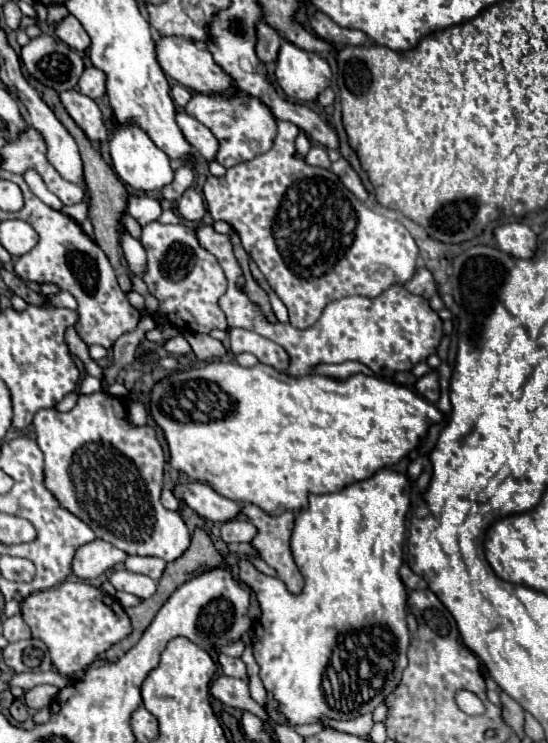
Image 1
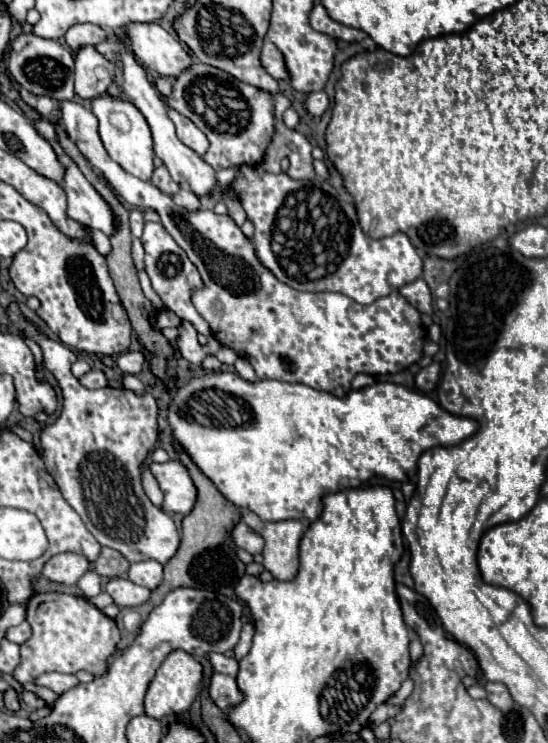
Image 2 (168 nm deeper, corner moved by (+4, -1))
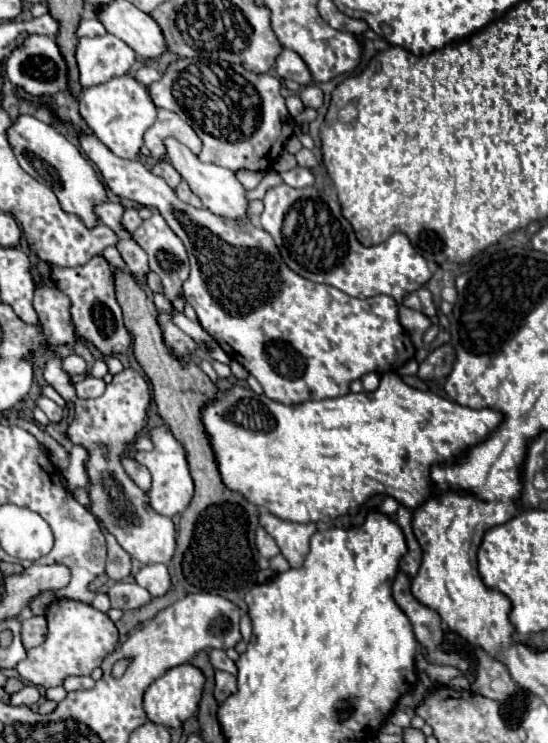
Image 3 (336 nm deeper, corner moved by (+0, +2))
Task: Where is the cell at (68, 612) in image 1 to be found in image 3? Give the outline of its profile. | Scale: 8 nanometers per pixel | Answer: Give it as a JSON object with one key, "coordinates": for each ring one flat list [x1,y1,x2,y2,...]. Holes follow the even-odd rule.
{"coordinates":[[54,600,46,610,46,620,48,636,44,644,30,648,28,658,16,666,22,680,42,688,60,686,68,676,90,676,90,672,116,648,120,638,114,622,104,612,78,600]]}

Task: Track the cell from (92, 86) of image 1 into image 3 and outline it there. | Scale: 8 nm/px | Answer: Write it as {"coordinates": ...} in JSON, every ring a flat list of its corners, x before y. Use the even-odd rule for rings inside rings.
{"coordinates":[[112,34,80,38,76,48,82,88,106,84,114,76,124,76,136,64,134,50]]}

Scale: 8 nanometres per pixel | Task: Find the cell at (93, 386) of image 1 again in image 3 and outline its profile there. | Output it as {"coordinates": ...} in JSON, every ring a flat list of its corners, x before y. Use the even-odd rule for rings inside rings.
{"coordinates":[[72,354,72,356,64,358,64,370,68,374,86,374,88,372,88,366,86,366,86,360,84,358]]}

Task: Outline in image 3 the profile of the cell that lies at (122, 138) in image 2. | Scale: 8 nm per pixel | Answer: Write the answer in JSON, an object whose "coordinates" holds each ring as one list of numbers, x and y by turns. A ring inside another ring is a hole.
{"coordinates":[[130,76,114,78,106,84,86,88,80,96,80,114,90,130,120,158,138,160,140,148,144,146,144,132,156,120,156,106,152,104,146,88]]}

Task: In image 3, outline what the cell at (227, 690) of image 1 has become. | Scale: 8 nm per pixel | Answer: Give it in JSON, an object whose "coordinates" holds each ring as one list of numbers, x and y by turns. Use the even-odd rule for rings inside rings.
{"coordinates":[[216,670,214,677,214,698,222,704,230,694,236,692,236,676,232,676,228,672,222,672,222,670]]}

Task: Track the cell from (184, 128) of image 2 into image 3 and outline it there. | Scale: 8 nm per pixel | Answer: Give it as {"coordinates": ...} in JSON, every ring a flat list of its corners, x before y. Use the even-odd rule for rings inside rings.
{"coordinates":[[158,108,158,118,156,118,156,122,154,122,154,124,146,130,146,134,144,134,144,142,146,142,146,146,150,148,152,158,158,160,164,158,166,151,162,140,168,138,168,136,178,138,178,140,180,140,182,144,186,144,194,154,200,154,202,144,200,144,200,138,196,136,194,128,192,128,188,122,184,122,182,118,178,118,174,112,164,110,164,108]]}

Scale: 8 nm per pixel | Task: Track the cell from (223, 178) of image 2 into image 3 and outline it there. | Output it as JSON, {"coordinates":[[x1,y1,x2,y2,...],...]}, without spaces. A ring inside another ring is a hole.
{"coordinates":[[240,170,240,172,236,172,236,178,238,178,238,182,240,182,246,190,252,190,252,188,256,188,256,186,260,184,262,174,260,174,260,172,252,172,252,170]]}

